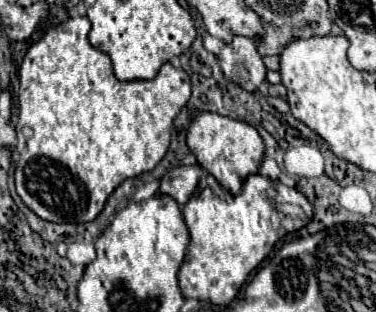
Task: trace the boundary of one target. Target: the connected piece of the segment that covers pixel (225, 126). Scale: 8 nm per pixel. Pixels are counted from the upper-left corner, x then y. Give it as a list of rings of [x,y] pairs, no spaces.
[[[201,112],[191,118],[191,124],[187,128],[187,146],[195,154],[199,166],[213,174],[217,182],[231,194],[237,194],[243,186],[243,180],[259,170],[265,150],[263,140],[253,126],[215,112]]]

